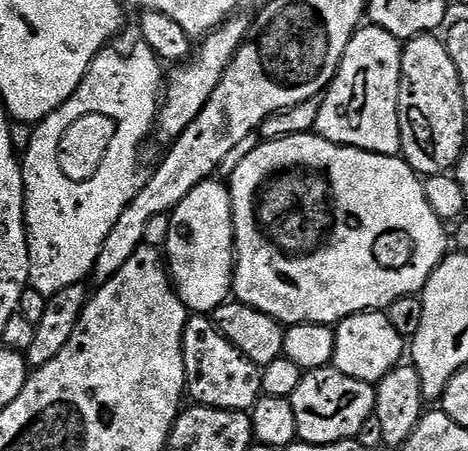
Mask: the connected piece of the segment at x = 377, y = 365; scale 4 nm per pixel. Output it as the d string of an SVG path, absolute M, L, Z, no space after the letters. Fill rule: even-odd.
M365 312L343 318L335 327L336 351L332 357L332 366L354 380L378 384L391 370L401 365L406 354L406 338L395 330L387 313Z

